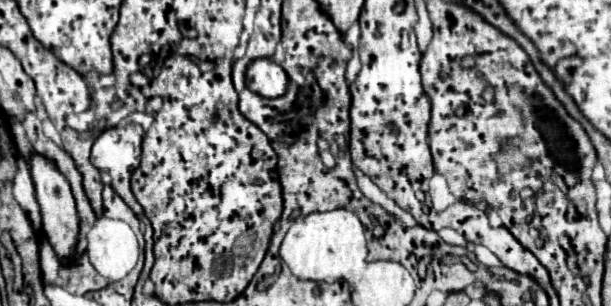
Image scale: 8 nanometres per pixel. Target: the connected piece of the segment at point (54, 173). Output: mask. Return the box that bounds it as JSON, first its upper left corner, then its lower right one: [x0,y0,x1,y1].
[30,152,78,260]

